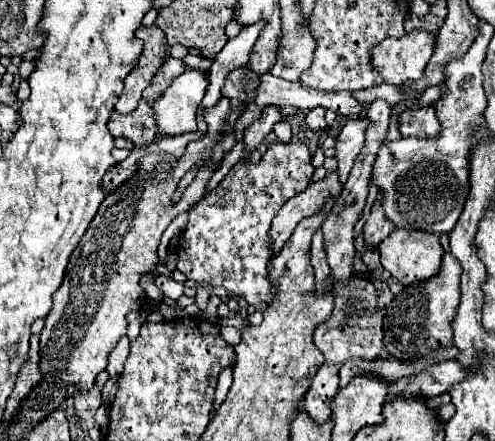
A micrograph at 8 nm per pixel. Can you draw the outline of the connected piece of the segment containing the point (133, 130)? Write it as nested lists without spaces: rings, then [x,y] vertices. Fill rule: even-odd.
[[[141,99],[137,111],[131,115],[111,115],[109,131],[113,137],[129,139],[135,147],[145,147],[147,143],[156,140],[157,125],[154,120],[152,107],[147,105],[145,99]]]

